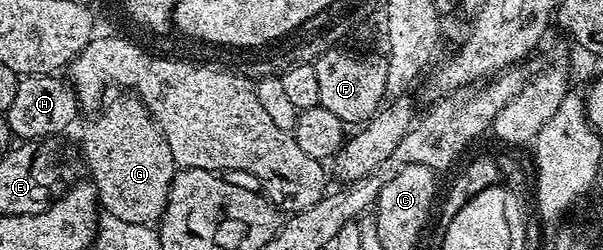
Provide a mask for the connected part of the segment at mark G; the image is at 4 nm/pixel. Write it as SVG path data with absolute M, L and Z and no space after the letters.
M116 94L95 113L96 116L84 128L80 148L84 151L84 164L88 167L90 183L96 187L97 203L101 209L115 218L140 225L155 225L164 216L166 202L169 201L172 179L176 177L177 167L174 154L162 134L162 130L148 112L148 107L135 94Z

